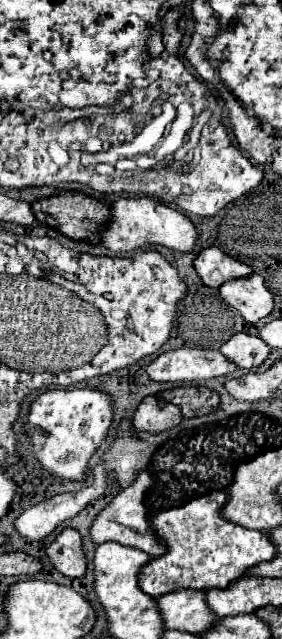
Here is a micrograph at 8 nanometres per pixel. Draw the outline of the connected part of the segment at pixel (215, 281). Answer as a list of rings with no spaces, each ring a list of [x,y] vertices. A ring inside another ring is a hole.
[[[217,247],[203,249],[195,257],[195,269],[197,269],[199,277],[203,279],[203,283],[207,287],[213,287],[213,289],[219,289],[227,281],[253,275],[253,269],[249,265],[239,263],[237,259],[225,255]]]

